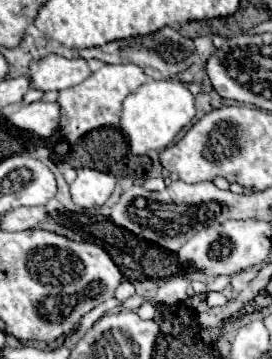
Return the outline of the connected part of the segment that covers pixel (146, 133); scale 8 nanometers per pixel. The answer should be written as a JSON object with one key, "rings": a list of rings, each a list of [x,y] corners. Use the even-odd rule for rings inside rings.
{"rings":[[[147,80],[139,90],[123,100],[123,114],[119,120],[127,136],[131,154],[145,154],[149,150],[163,150],[173,144],[175,136],[195,118],[195,98],[181,84],[173,80]]]}

